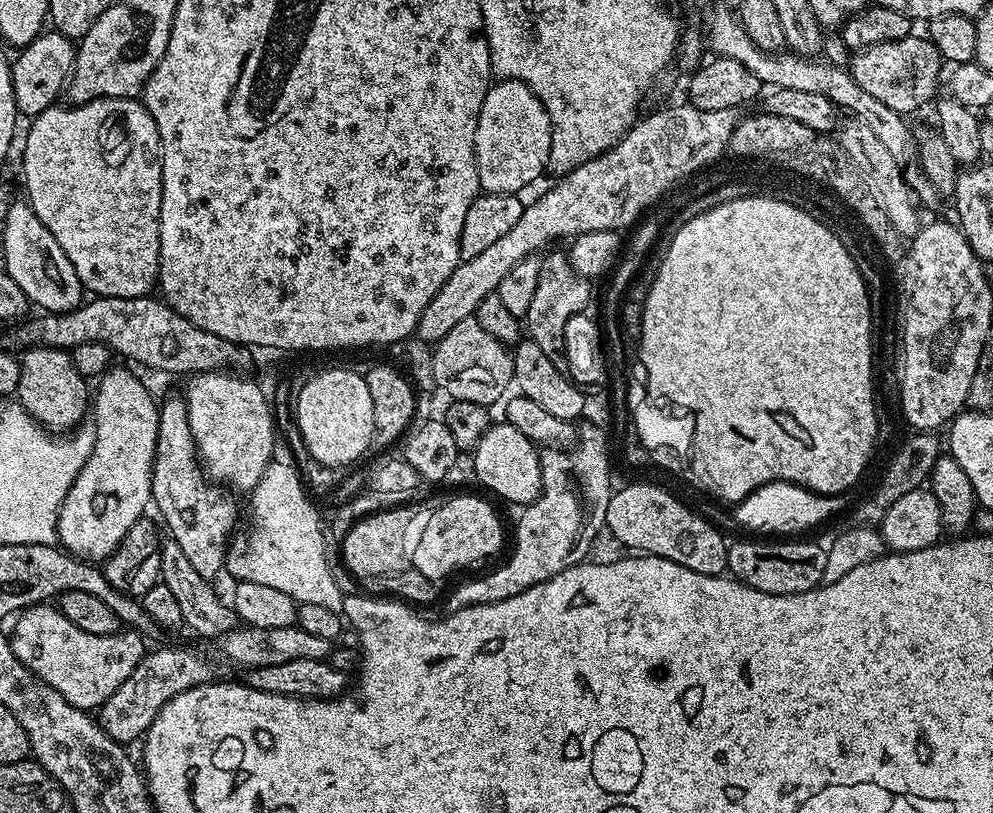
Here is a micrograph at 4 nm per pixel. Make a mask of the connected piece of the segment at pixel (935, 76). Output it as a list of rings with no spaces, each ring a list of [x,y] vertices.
[[[913,34],[901,40],[887,40],[878,46],[861,47],[857,52],[860,53],[850,66],[854,82],[885,106],[890,106],[890,110],[909,114],[918,111],[923,104],[933,103],[932,95],[940,84],[942,57],[927,35]]]

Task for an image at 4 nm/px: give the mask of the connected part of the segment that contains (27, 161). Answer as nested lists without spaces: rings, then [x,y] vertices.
[[[139,99],[130,100],[92,100],[88,104],[72,104],[68,108],[60,108],[61,106],[53,106],[45,110],[42,114],[31,117],[32,125],[27,135],[26,152],[22,161],[24,167],[24,188],[28,191],[26,196],[27,203],[32,205],[34,214],[38,214],[38,218],[42,218],[42,226],[46,226],[46,230],[50,230],[50,234],[54,234],[54,239],[58,241],[58,246],[62,246],[62,250],[66,250],[66,258],[70,258],[70,266],[74,266],[74,270],[78,270],[78,278],[84,284],[85,289],[89,293],[96,296],[113,296],[114,298],[138,298],[139,296],[147,296],[157,287],[158,277],[160,274],[160,207],[162,206],[162,166],[160,165],[160,135],[158,134],[158,126],[154,122],[154,118],[148,113],[147,108]]]

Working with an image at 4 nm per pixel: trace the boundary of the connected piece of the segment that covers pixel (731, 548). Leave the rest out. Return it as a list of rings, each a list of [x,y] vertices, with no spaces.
[[[750,538],[754,540],[740,540],[729,543],[728,546],[728,572],[735,579],[749,584],[754,590],[762,590],[766,594],[802,594],[811,588],[819,588],[823,581],[823,570],[826,568],[826,558],[828,557],[825,545],[811,544],[808,540],[798,540],[802,538],[788,538],[785,544],[763,544],[763,539]]]

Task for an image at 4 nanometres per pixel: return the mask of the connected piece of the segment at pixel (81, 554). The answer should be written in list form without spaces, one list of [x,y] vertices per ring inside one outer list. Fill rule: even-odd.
[[[109,368],[99,377],[100,385],[95,385],[94,450],[70,486],[58,514],[56,534],[64,551],[89,562],[107,560],[126,538],[130,526],[150,508],[160,409],[158,400],[128,368]]]

